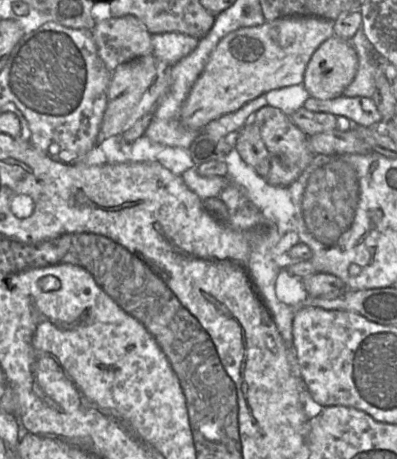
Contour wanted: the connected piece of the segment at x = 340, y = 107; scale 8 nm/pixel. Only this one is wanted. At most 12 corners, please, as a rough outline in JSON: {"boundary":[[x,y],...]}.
{"boundary":[[309,97],[303,107],[311,112],[347,118],[355,126],[381,121],[367,97],[320,100]]}

